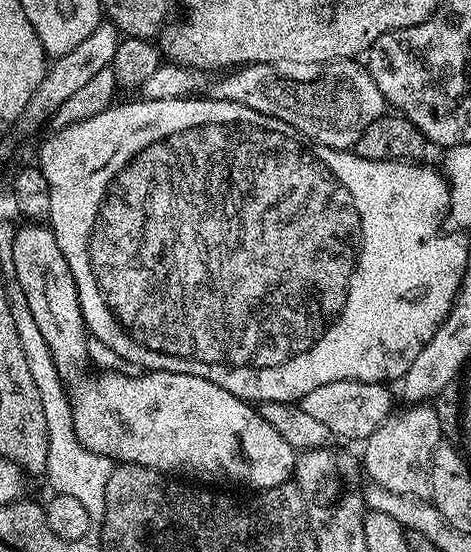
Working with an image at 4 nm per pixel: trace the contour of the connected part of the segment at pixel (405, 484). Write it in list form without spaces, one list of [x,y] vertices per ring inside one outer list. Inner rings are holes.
[[[415,403],[403,408],[407,409],[392,412],[379,424],[377,431],[362,442],[363,469],[371,476],[370,480],[385,487],[385,491],[427,499],[431,495],[431,456],[444,440],[441,423],[430,404]]]

